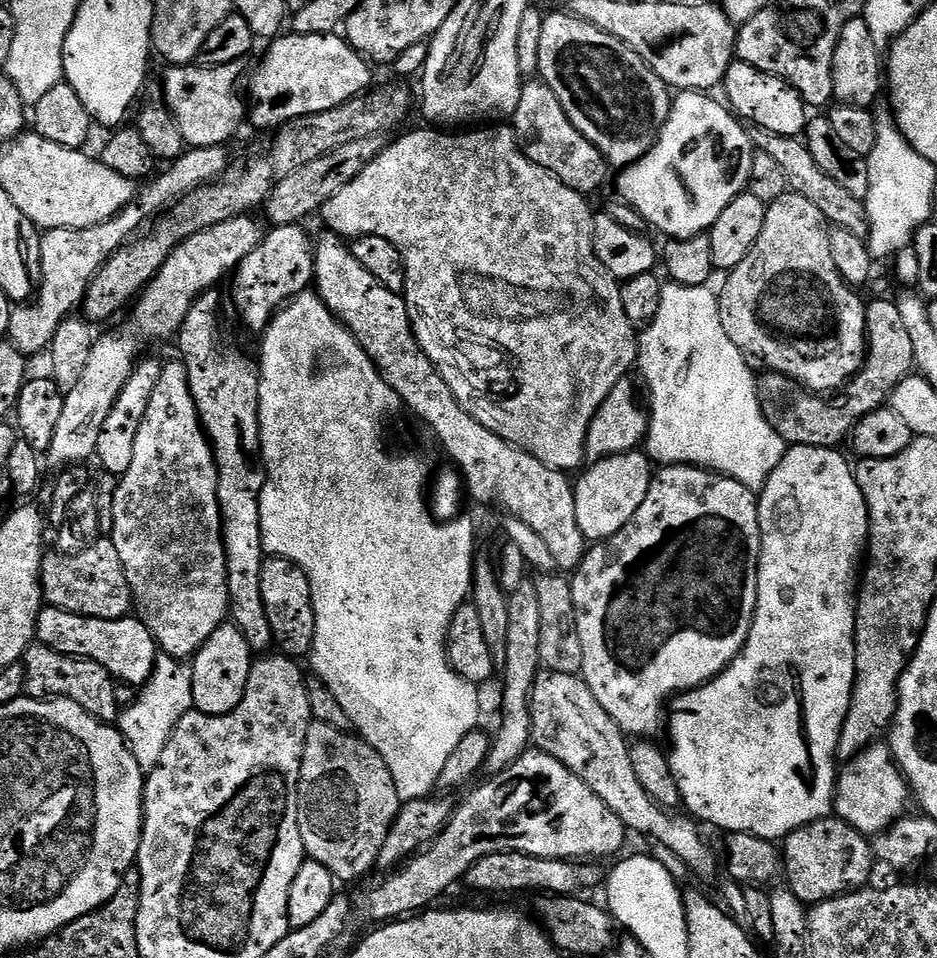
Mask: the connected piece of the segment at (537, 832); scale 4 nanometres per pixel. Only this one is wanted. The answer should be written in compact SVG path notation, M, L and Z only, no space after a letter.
M529 750L517 758L506 770L495 773L481 788L476 788L453 811L448 825L440 831L438 839L415 856L404 861L395 870L389 871L381 884L373 886L356 900L356 908L364 920L380 920L376 922L395 922L401 918L411 917L425 911L440 892L447 890L467 877L470 866L478 862L478 858L486 858L486 854L499 852L517 852L530 854L543 860L567 860L569 862L596 862L599 856L612 856L624 844L626 829L624 823L558 758L539 750Z

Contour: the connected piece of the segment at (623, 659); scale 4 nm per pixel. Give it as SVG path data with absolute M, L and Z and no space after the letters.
M666 464L657 467L650 482L650 490L646 490L646 498L642 498L642 506L638 506L634 518L630 518L630 522L626 522L626 526L622 526L618 534L614 534L609 540L593 543L585 551L584 561L577 566L570 580L578 638L582 642L582 679L590 686L590 694L598 698L598 706L602 706L602 710L606 710L610 718L614 718L614 722L625 734L632 738L655 737L655 732L659 728L661 731L665 723L665 704L669 698L681 692L691 692L693 688L708 683L732 663L750 634L756 613L759 569L760 506L757 493L742 486L742 482L732 476L721 476L719 472L697 468L695 464Z

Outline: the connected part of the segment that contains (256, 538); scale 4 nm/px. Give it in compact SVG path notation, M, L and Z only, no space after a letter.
M209 290L201 294L190 306L186 322L182 322L178 333L180 356L188 371L190 394L196 403L200 426L212 446L212 457L216 460L218 474L218 502L220 503L220 529L224 535L224 557L228 575L230 597L230 620L244 635L253 653L264 654L273 647L270 618L266 618L266 606L262 606L262 566L266 553L262 546L260 529L260 495L264 489L266 475L260 455L260 370L255 359L240 352L227 352L220 345L220 296L219 291Z

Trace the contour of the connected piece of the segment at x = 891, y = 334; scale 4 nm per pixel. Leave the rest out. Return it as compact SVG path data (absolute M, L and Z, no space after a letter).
M895 299L871 300L866 304L866 355L855 376L832 395L809 392L791 376L775 370L765 371L756 381L756 394L762 414L784 439L785 445L836 448L849 439L852 428L863 416L885 407L892 391L914 368L914 346L898 314Z

